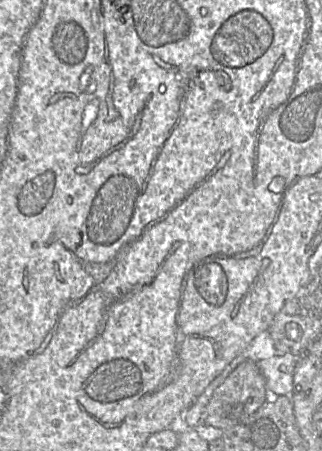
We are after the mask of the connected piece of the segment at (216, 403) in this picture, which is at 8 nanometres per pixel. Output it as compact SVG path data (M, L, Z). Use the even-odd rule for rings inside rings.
M245 360L241 362L213 392L204 412L201 423L214 428L227 429L247 419L269 399L266 380L257 362Z

